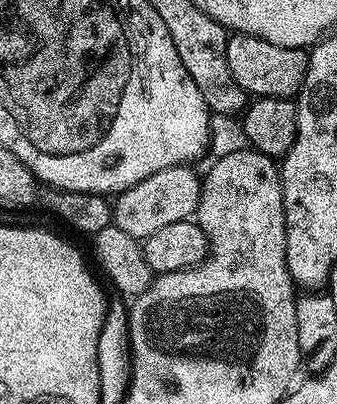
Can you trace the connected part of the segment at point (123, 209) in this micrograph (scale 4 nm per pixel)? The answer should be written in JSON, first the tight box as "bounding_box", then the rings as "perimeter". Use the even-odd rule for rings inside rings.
{"bounding_box":[113,164,201,239],"perimeter":[[[190,164],[170,165],[149,175],[149,179],[141,179],[141,183],[124,189],[113,201],[113,224],[125,231],[125,235],[142,239],[169,223],[194,218],[201,181],[198,176],[191,174],[191,169]]]}

